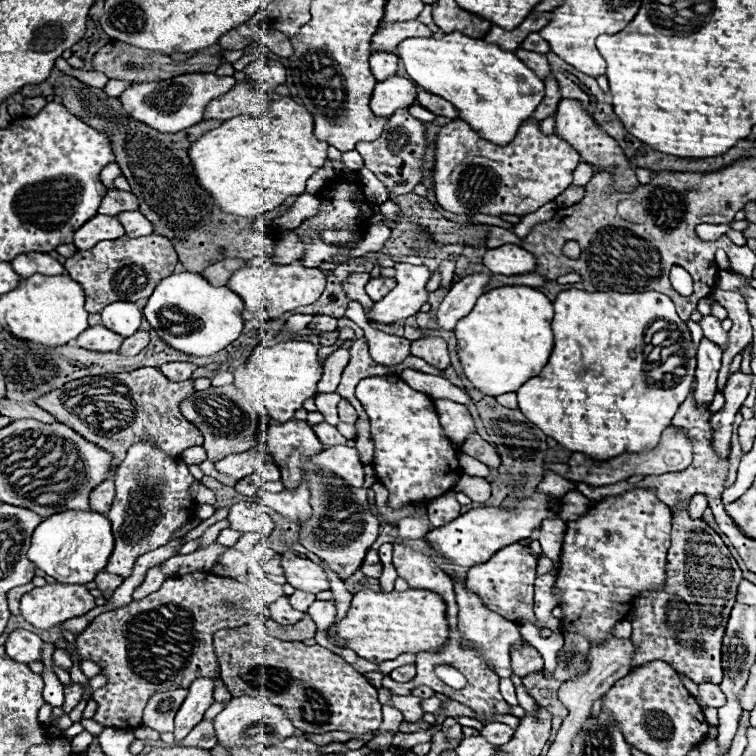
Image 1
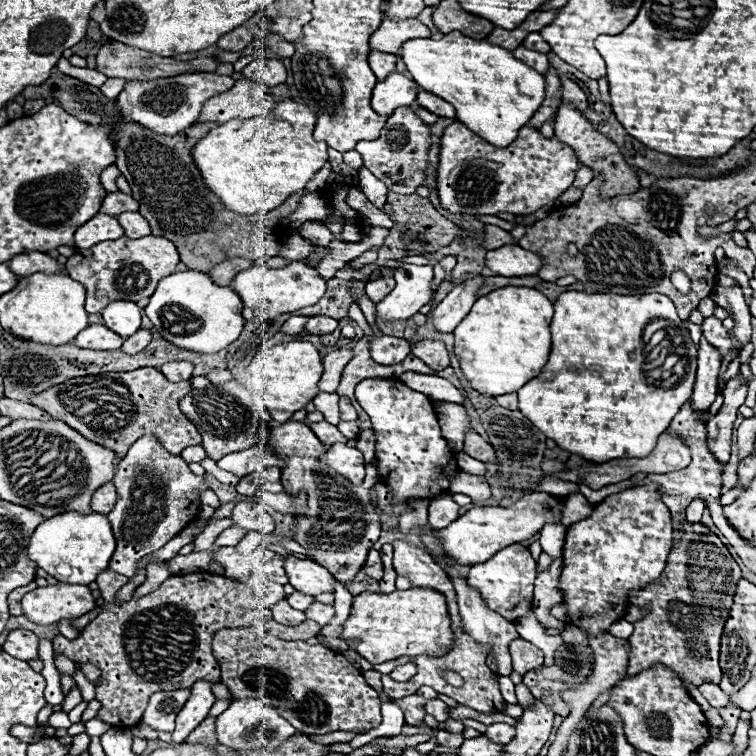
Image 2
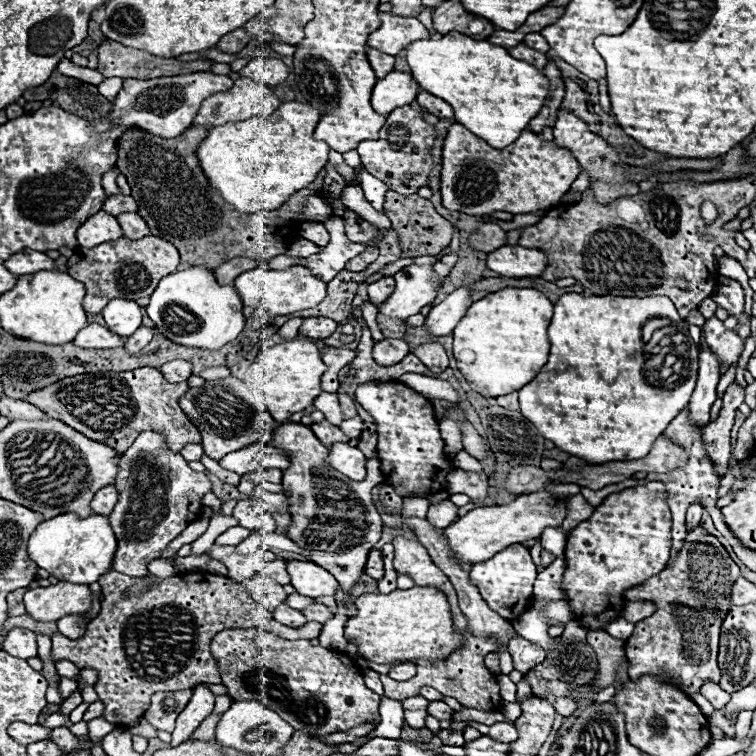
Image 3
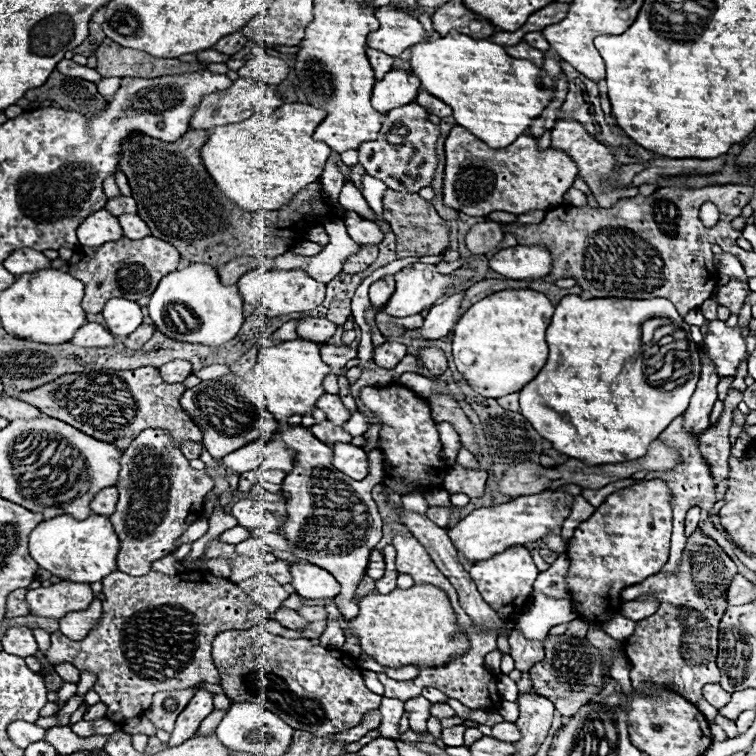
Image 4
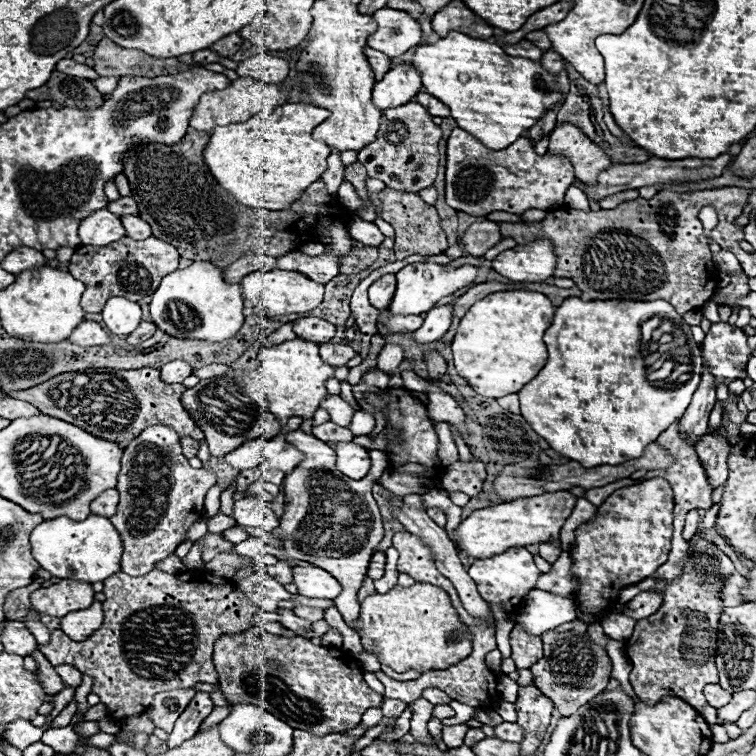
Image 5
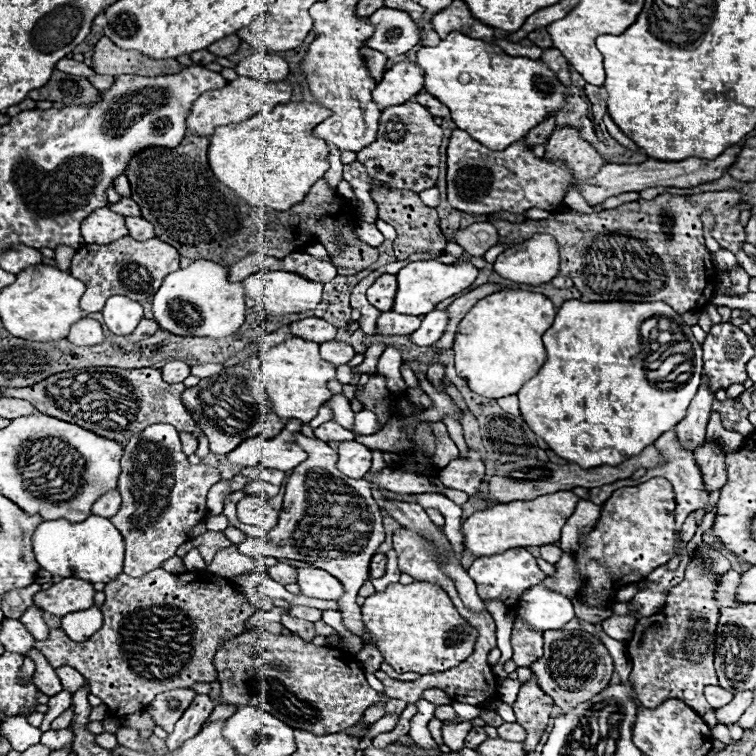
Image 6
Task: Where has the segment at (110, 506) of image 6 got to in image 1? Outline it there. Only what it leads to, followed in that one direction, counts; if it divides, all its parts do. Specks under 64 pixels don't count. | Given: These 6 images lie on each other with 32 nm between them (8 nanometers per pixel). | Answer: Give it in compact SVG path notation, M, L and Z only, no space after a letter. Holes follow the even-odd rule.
M108 478L104 480L104 484L98 484L92 492L90 492L90 508L94 512L100 512L100 514L106 514L110 510L110 504L114 500L114 480Z

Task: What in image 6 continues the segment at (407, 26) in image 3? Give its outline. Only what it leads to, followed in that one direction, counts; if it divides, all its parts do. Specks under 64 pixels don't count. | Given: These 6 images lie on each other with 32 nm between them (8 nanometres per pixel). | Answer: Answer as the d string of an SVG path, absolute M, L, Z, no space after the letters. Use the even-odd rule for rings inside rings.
M380 8L370 16L376 26L374 34L366 40L366 46L386 54L388 58L406 54L420 42L420 28L410 14L394 8Z

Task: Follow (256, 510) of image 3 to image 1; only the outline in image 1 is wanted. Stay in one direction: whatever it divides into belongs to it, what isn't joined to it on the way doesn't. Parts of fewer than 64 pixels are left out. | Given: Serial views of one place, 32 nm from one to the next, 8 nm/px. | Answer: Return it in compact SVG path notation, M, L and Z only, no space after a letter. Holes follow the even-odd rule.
M236 502L230 506L228 510L228 522L230 522L230 530L236 532L260 532L262 536L270 536L274 522L270 518L270 514L254 504L254 502Z

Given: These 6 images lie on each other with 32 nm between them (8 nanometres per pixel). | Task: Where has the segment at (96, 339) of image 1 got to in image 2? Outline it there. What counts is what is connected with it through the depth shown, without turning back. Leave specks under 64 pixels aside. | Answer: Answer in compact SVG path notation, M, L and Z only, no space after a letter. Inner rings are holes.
M92 324L76 336L76 346L88 348L88 350L118 350L122 342L124 342L122 336L110 332L102 324Z

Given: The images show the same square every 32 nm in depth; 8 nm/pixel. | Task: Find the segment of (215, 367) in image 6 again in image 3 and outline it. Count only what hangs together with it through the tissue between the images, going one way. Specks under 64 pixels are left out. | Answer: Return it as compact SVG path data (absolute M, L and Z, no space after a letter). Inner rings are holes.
M214 366L214 368L208 368L202 372L202 378L206 378L206 380L220 380L220 378L228 378L228 376L230 376L230 370L222 368L222 366Z

